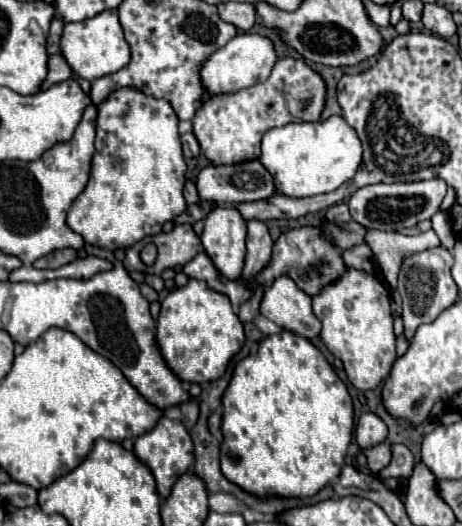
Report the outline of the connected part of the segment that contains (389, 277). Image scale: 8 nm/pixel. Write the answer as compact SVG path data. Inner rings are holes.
M369 228L365 232L365 244L377 256L383 284L389 290L397 286L397 274L399 274L403 258L411 256L413 252L421 252L425 248L441 246L433 230L423 232L419 236L403 236L399 232L379 232L379 230L369 230Z

